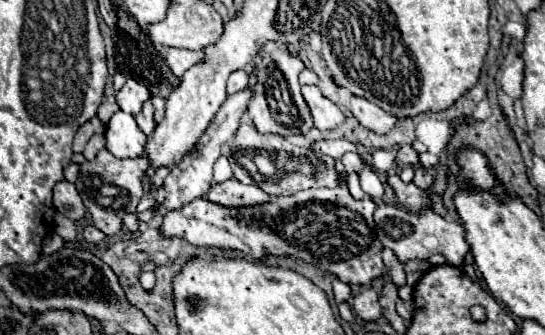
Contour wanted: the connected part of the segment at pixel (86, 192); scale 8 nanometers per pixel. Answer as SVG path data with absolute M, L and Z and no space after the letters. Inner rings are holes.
M105 148L97 152L97 156L91 162L83 162L79 166L79 176L75 180L77 192L83 198L85 208L89 210L93 224L105 232L105 234L113 234L113 226L121 224L123 216L133 212L137 202L143 196L143 184L141 178L145 174L145 170L149 168L149 160L145 156L133 158L133 160L119 160L115 158L111 152L107 152Z

